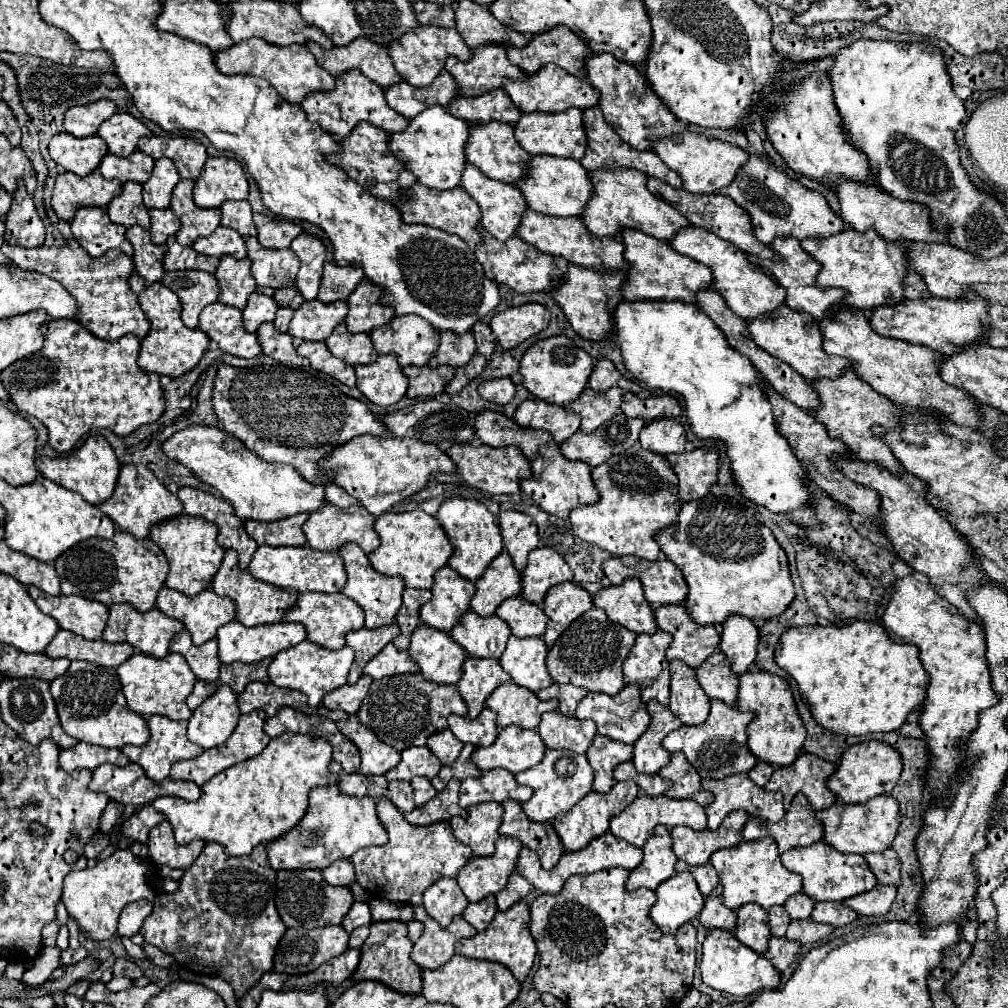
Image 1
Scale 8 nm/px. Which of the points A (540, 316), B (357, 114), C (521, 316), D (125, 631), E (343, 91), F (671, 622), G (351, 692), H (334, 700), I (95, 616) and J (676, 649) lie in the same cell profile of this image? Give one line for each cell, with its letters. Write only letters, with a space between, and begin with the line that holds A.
A C
B E
D
F J
G H
I

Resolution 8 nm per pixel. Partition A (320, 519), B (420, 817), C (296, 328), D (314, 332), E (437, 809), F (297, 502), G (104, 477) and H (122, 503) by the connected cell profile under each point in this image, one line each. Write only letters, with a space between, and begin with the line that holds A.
A
B E
C D
F
G
H

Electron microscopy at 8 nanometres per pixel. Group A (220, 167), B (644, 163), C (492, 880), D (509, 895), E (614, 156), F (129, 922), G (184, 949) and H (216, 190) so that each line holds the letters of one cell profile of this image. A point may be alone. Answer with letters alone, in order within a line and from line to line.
A H
B E
C
D
F
G

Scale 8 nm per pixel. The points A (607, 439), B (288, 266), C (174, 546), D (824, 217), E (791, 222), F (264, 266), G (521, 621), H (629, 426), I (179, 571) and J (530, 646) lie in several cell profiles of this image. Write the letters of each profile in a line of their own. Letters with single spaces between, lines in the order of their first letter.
A H
B F
C I
D E
G
J

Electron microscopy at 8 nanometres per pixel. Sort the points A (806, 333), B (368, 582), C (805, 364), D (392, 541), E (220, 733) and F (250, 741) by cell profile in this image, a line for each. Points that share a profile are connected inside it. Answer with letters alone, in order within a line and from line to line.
A C
B
D
E
F

